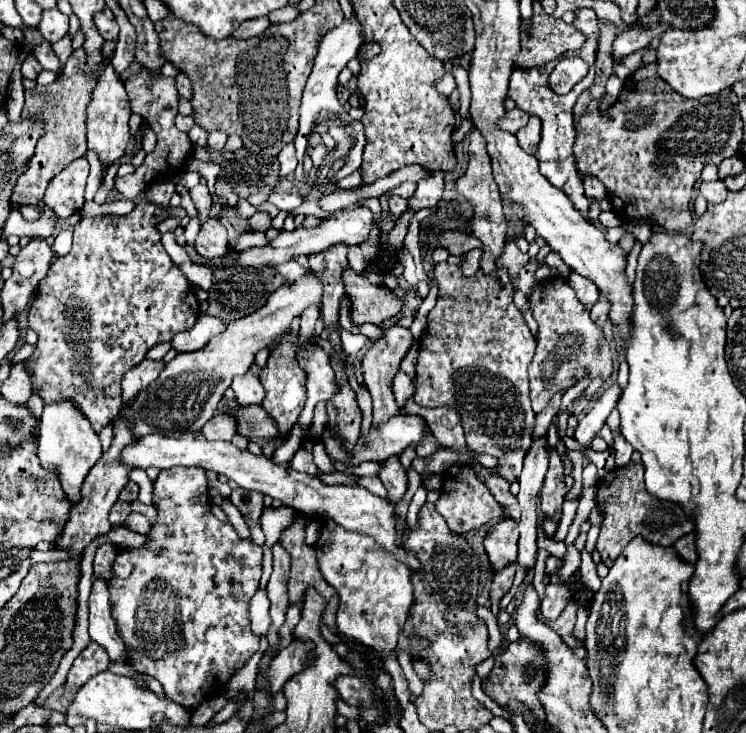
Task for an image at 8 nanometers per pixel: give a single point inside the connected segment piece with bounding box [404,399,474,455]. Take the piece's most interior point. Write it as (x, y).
(444, 423)

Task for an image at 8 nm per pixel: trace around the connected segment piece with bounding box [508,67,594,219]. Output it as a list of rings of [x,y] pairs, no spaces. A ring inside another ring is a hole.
[[[536,67],[536,69],[514,69],[514,75],[510,77],[510,91],[508,91],[508,97],[514,99],[516,107],[526,111],[526,113],[532,113],[532,115],[538,115],[542,119],[542,141],[538,145],[538,151],[536,151],[536,159],[538,159],[538,165],[540,165],[540,171],[542,175],[554,183],[554,187],[558,187],[560,191],[566,193],[566,197],[574,203],[574,207],[578,211],[582,211],[584,219],[588,219],[588,207],[590,207],[590,201],[588,197],[584,195],[584,187],[582,187],[582,177],[578,175],[576,167],[574,167],[574,155],[572,155],[572,145],[574,145],[574,117],[572,117],[572,107],[574,107],[574,101],[576,97],[588,89],[594,81],[594,69],[590,69],[590,73],[564,97],[558,97],[552,93],[552,89],[548,87],[548,69],[546,67]]]

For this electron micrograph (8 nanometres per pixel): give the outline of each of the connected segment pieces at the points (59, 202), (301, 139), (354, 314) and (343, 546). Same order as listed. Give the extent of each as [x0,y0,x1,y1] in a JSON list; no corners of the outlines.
[[42,157,90,219],[294,13,364,191],[342,267,404,325],[316,519,414,709]]

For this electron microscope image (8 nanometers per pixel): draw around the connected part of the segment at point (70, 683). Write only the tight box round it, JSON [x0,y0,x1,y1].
[64,643,110,691]

